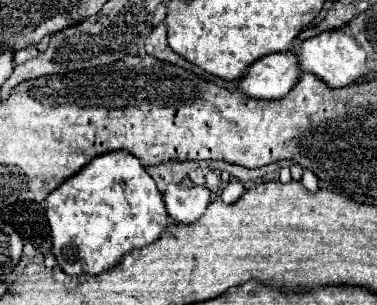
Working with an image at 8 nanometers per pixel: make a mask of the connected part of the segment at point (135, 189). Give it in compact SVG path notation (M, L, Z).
M124 150L106 152L70 176L46 198L46 216L52 230L52 252L58 266L70 274L102 274L124 254L148 246L168 226L162 194L142 162Z

